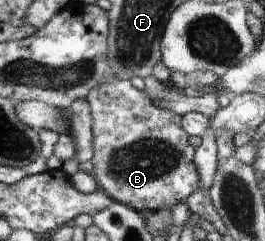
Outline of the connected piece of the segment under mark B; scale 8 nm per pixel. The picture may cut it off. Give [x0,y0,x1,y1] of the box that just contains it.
[86,78,200,212]

